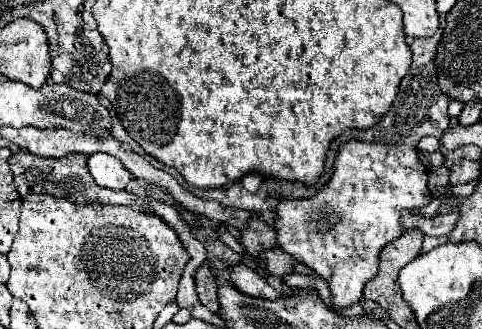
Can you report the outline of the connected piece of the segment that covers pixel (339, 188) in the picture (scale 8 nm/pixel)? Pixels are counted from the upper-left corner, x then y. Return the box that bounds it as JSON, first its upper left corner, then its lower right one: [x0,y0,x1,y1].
[275,140,429,310]

